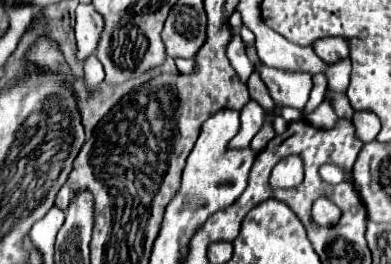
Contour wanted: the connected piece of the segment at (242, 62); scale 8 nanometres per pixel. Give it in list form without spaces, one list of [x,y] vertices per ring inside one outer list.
[[[237,33],[233,35],[233,39],[231,39],[229,47],[227,47],[227,57],[229,57],[233,69],[237,71],[239,79],[245,83],[249,79],[249,75],[253,73],[253,65],[249,63],[249,59],[245,55],[245,45],[243,45],[243,41],[241,41],[241,37]]]

